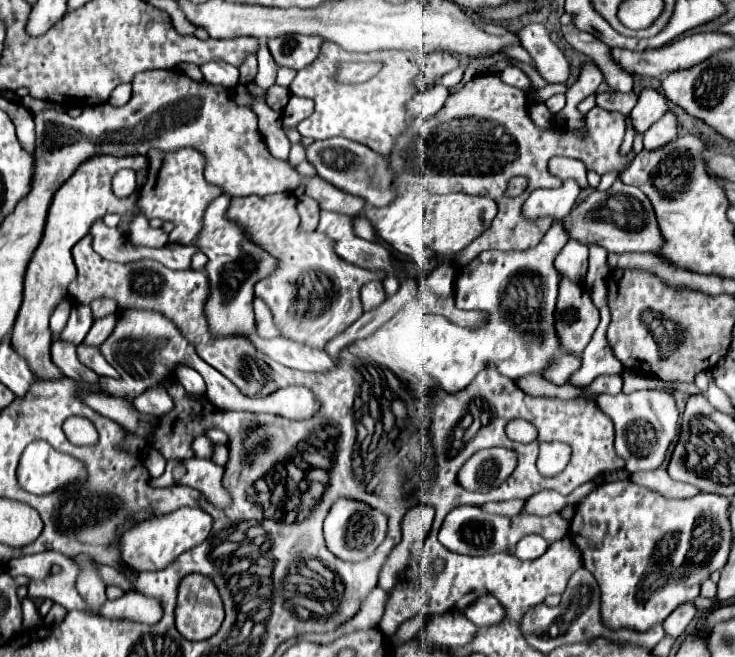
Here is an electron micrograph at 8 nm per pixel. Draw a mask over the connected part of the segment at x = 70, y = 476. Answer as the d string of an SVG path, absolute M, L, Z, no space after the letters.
M32 442L18 464L18 484L32 494L52 494L65 485L84 483L87 472L76 458L56 452L48 442Z

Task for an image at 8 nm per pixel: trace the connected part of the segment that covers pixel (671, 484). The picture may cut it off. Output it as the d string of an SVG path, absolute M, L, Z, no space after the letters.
M658 468L652 472L636 472L632 476L632 480L644 488L656 490L658 494L666 496L666 498L692 498L696 494L700 494L700 490L692 484L684 484L684 482L676 482L668 476L666 468Z

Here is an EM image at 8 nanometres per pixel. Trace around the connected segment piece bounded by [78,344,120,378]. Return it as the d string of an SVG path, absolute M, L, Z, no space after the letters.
M82 344L82 346L78 348L78 358L80 358L82 364L86 364L86 366L88 366L90 370L94 370L98 376L120 378L120 374L116 372L116 368L110 366L110 364L104 360L104 356L102 356L102 352L100 352L98 346L86 346L86 344Z

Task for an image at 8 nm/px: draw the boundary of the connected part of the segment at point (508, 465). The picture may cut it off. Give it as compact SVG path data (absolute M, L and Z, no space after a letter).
M508 448L478 450L458 472L458 482L472 492L498 488L516 468L516 452Z

